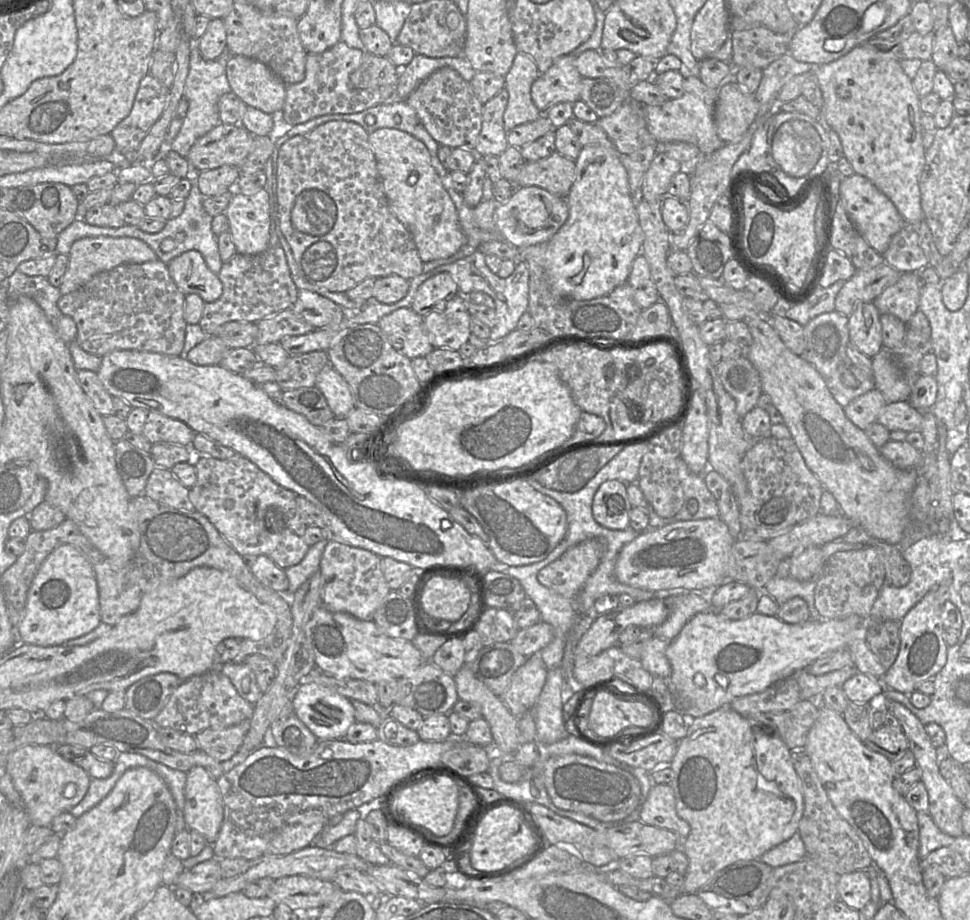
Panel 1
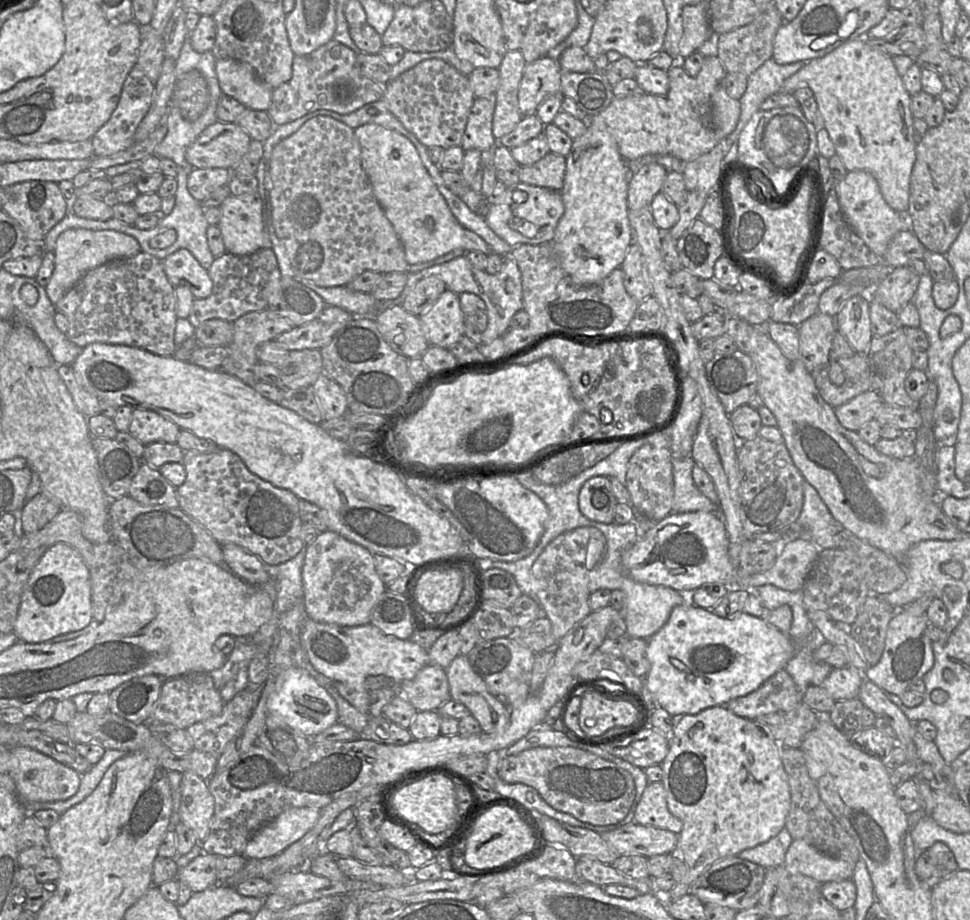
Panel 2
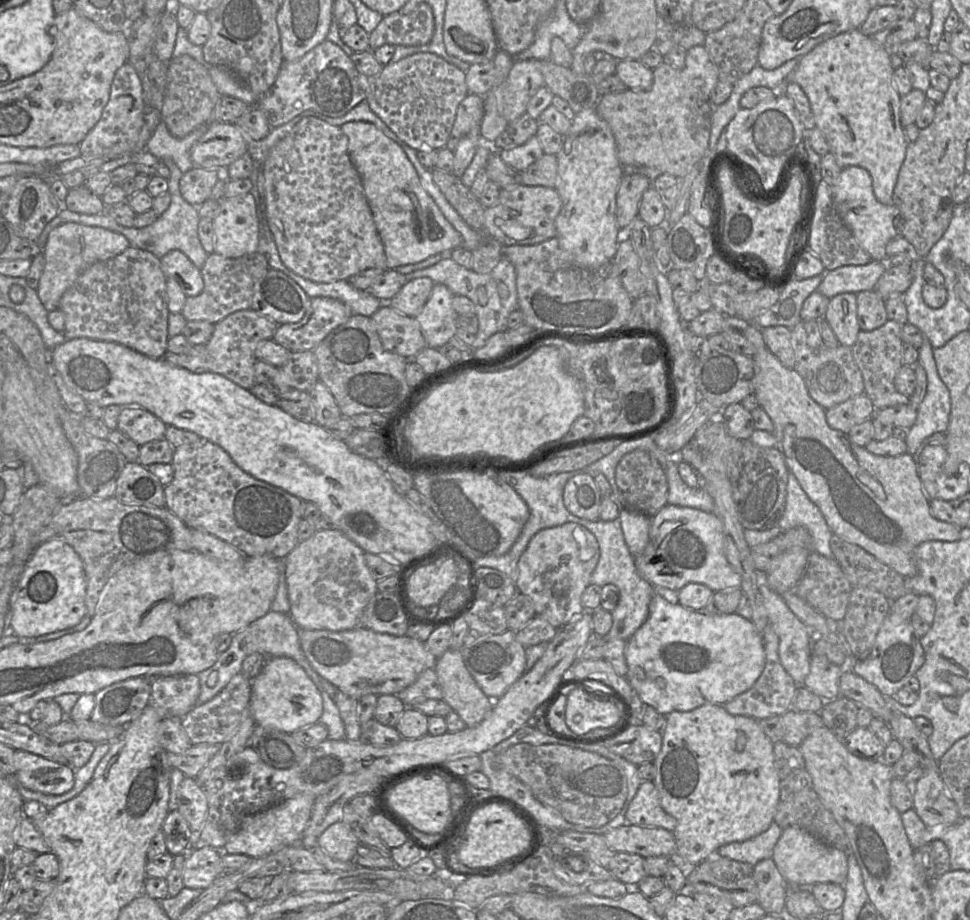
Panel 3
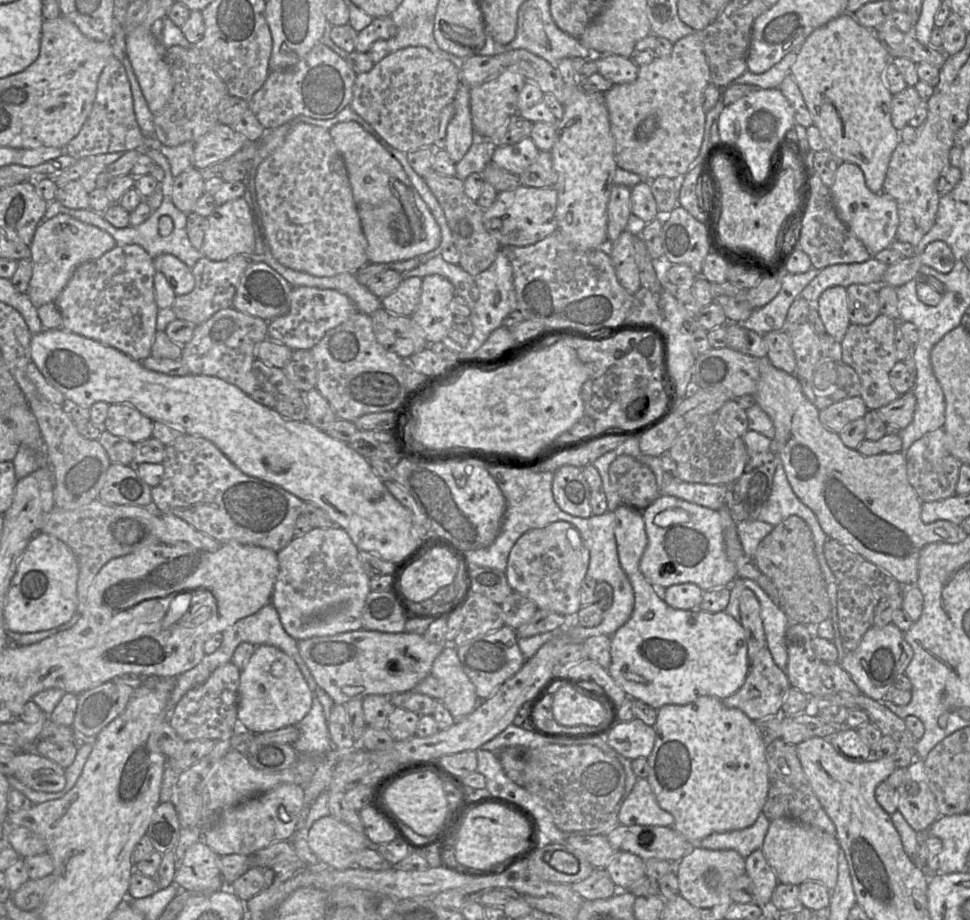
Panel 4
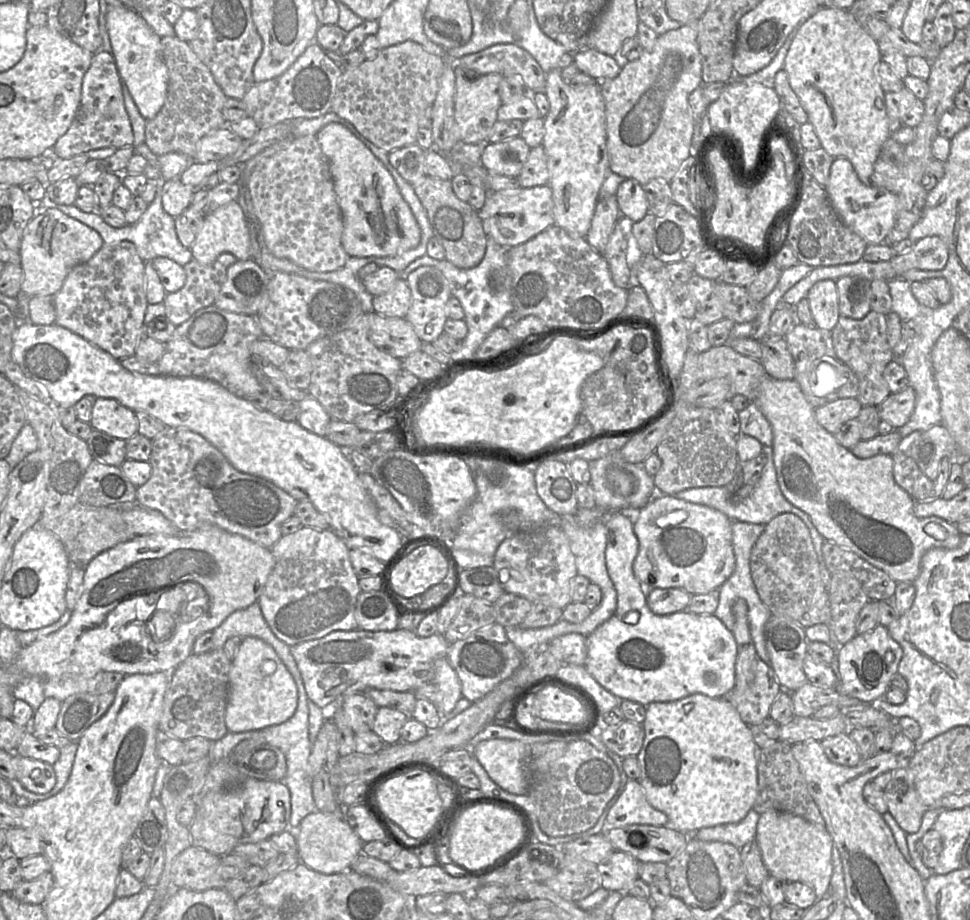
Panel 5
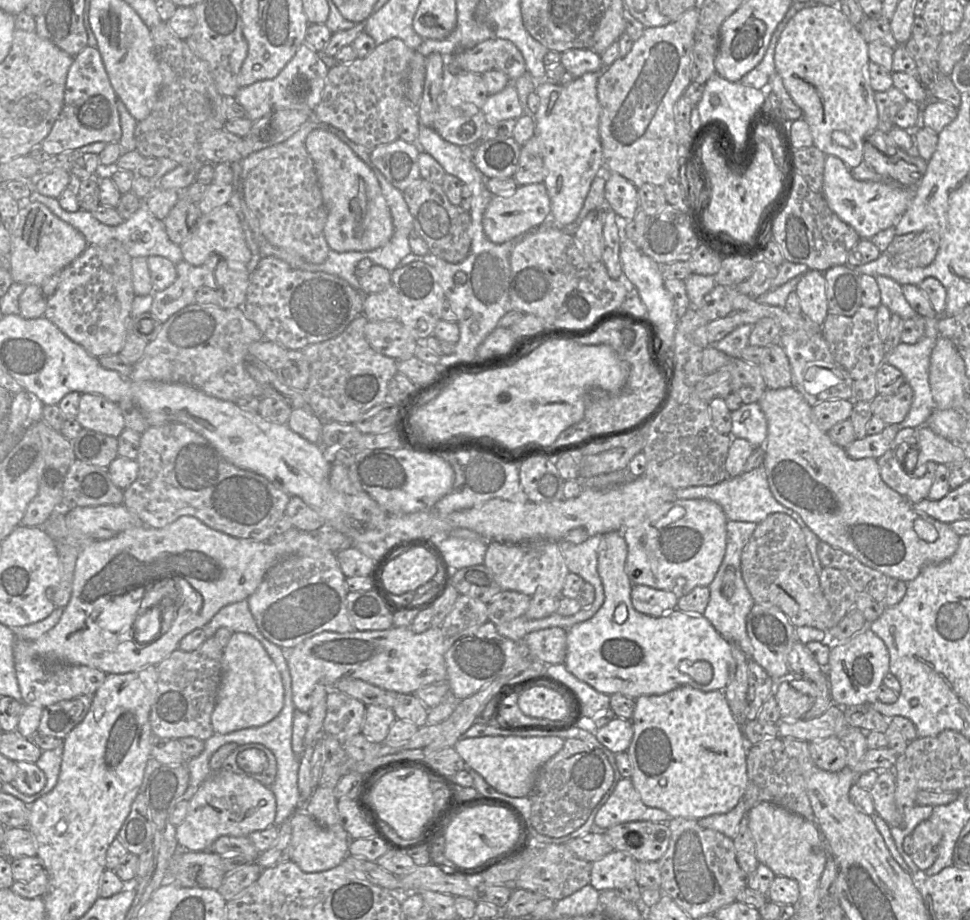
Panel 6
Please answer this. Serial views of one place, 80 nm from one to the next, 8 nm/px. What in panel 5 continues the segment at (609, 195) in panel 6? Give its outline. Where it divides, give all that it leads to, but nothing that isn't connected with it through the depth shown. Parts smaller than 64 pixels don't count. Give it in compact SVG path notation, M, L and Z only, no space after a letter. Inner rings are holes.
M625 179L619 185L615 196L621 216L638 222L649 213L648 201L639 182L633 179Z

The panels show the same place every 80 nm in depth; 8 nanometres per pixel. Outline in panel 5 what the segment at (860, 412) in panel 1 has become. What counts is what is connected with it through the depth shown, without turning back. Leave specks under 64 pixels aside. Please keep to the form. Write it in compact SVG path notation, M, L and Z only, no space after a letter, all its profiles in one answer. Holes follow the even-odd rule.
M842 398L815 408L814 413L817 422L834 435L845 422L857 419L862 407L856 398Z

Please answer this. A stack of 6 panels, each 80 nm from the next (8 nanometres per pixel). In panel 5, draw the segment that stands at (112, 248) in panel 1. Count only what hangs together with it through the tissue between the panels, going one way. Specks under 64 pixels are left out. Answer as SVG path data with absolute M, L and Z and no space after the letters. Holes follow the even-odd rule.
M37 209L25 227L19 248L23 270L21 291L27 296L52 297L61 289L68 273L75 266L88 261L102 247L104 241L93 228L69 217L58 209Z

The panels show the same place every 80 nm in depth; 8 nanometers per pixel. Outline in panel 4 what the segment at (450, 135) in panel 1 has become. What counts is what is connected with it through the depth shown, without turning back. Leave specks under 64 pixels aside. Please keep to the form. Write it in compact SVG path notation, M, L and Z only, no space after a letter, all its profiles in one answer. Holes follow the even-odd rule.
M409 46L390 52L369 72L357 74L349 107L372 127L379 140L393 149L409 153L420 148L441 147L441 112L453 104L461 82L460 71L453 63L425 47Z

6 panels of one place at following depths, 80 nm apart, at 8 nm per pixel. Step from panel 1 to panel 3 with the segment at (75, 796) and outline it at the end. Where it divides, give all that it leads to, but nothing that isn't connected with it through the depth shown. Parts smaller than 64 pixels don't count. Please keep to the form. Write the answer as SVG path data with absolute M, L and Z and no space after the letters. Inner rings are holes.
M15 750L14 761L14 777L29 790L61 795L74 786L75 769L68 764L61 764L24 750Z

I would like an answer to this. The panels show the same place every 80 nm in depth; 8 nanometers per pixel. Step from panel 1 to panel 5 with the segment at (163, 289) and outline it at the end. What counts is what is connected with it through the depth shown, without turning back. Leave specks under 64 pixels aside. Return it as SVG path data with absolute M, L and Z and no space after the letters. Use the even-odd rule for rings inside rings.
M130 241L104 245L88 261L72 268L61 289L53 296L55 324L81 336L115 359L134 356L139 342L146 336L144 319L149 303L145 289L145 263L138 255L134 243Z

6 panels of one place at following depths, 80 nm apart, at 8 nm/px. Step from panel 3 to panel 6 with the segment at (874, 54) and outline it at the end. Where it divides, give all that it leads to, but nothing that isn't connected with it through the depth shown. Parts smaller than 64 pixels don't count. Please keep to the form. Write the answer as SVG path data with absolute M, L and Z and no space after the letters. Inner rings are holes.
M814 5L800 9L789 19L781 32L774 51L775 70L783 80L785 89L793 101L801 108L803 119L808 123L816 148L821 150L826 156L835 156L841 159L849 169L853 169L863 163L863 144L869 132L877 130L878 112L874 99L874 90L871 88L867 76L867 69L870 63L868 57L868 43L863 39L857 28L850 22L847 16L835 5Z

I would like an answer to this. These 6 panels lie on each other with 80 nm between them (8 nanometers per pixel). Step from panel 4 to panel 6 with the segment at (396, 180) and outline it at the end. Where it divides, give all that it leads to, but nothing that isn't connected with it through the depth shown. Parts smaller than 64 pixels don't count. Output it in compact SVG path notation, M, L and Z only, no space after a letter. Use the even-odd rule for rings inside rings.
M323 129L312 131L304 146L313 160L327 220L324 235L335 252L371 251L384 246L395 227L372 164L366 164L337 135Z

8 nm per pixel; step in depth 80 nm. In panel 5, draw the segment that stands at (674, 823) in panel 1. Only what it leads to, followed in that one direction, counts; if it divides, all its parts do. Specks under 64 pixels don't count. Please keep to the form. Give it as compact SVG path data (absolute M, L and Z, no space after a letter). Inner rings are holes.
M629 779L623 792L608 810L602 831L632 824L665 826L668 816L647 800L639 780Z

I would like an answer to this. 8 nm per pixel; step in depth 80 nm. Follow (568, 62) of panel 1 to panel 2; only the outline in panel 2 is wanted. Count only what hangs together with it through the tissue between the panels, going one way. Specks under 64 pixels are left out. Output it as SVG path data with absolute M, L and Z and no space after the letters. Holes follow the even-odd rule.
M547 56L526 64L518 91L519 110L523 117L535 115L537 107L546 97L561 95L562 71L563 69L558 59L549 58Z

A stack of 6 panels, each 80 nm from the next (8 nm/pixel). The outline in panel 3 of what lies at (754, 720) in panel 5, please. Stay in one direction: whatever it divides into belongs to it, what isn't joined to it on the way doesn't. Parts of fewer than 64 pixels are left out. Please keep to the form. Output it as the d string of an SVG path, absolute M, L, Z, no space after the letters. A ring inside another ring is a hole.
M770 623L765 626L762 635L766 662L761 675L751 688L723 705L730 714L744 715L755 720L766 719L772 716L782 716L792 707L792 701L798 687L780 661L778 654L779 638Z

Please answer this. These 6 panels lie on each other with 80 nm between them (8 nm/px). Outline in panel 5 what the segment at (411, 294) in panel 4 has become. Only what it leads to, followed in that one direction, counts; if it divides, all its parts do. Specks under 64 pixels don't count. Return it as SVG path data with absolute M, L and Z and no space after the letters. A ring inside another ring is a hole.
M398 279L383 295L373 298L373 312L389 318L405 318L411 306L411 291L405 279Z

